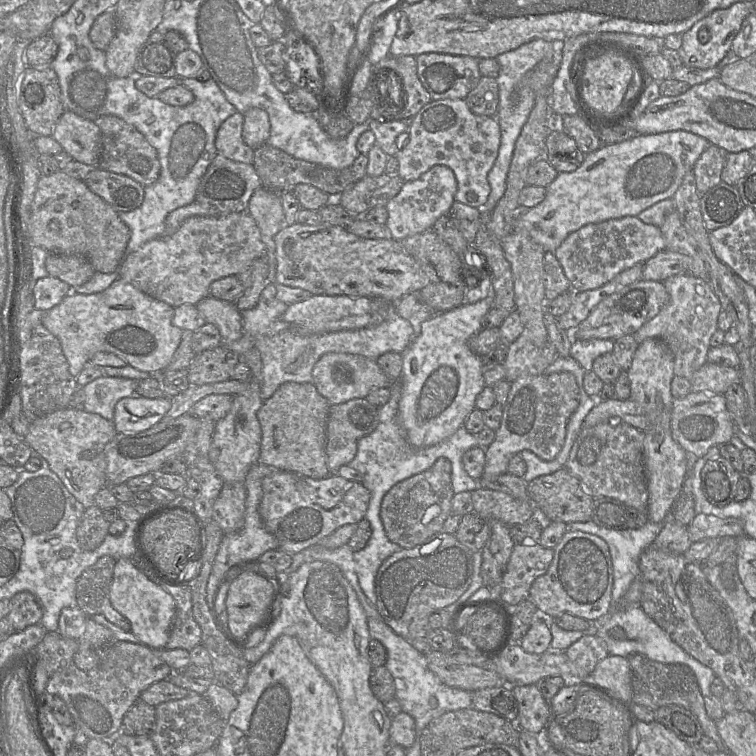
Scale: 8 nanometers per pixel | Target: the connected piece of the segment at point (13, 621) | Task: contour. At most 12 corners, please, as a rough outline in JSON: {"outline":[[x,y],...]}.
{"outline":[[32,593],[10,599],[6,618],[15,631],[40,623],[42,608]]}

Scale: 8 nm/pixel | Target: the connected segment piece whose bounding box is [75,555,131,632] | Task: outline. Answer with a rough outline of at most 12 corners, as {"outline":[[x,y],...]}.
{"outline":[[108,555],[76,581],[76,604],[131,631],[115,610],[110,586],[116,560]]}

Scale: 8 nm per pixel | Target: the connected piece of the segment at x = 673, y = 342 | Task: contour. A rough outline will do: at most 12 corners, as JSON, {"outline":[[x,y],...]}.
{"outline":[[674,275],[668,304],[633,336],[663,341],[674,375],[708,361],[722,306],[709,281]]}

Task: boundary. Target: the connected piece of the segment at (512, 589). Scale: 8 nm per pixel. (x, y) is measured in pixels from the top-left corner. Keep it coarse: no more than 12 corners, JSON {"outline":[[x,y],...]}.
{"outline":[[516,543],[500,599],[514,608],[548,571],[554,549]]}

